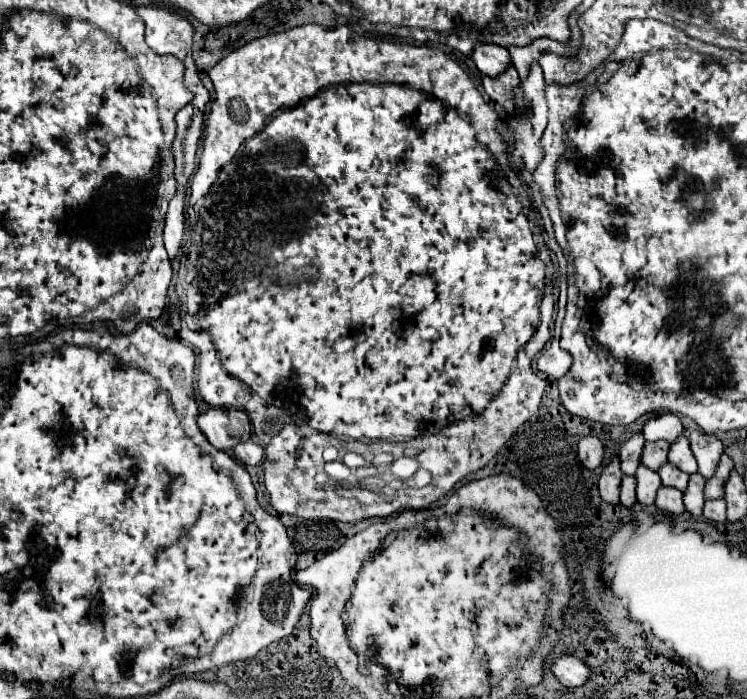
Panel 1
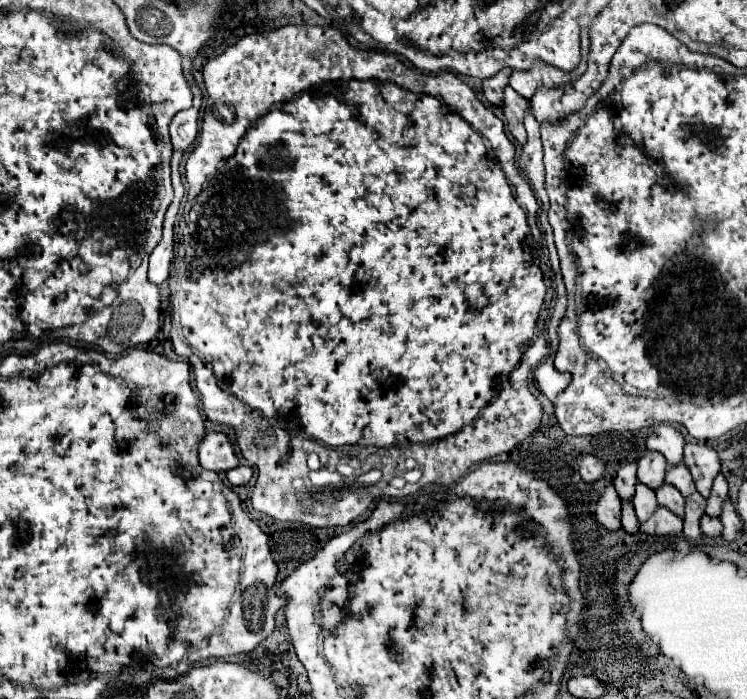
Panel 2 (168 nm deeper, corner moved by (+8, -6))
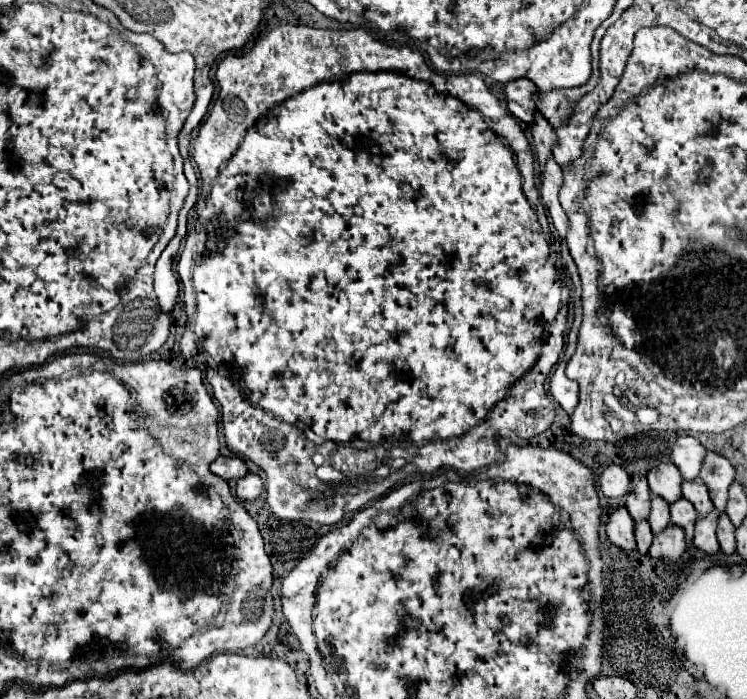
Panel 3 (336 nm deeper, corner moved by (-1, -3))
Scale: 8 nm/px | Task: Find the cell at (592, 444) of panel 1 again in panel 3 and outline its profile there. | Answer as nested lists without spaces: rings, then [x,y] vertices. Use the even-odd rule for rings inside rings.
[[[618,465],[604,467],[600,475],[600,491],[610,499],[622,499],[630,491],[628,473]]]

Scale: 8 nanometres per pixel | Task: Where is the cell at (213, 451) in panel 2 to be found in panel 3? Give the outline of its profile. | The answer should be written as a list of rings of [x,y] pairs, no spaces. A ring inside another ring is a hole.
[[[218,457],[212,465],[210,471],[218,477],[222,477],[224,481],[238,481],[240,477],[244,477],[248,473],[248,467],[242,459],[238,457]]]

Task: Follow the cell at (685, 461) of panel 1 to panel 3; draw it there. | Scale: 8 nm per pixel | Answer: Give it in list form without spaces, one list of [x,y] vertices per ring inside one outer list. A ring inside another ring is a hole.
[[[684,481],[684,483],[682,483],[682,493],[684,493],[684,497],[696,507],[696,511],[698,511],[700,517],[704,517],[706,513],[710,513],[712,501],[710,501],[710,497],[708,497],[706,485],[702,485],[702,483],[698,483],[698,481]]]

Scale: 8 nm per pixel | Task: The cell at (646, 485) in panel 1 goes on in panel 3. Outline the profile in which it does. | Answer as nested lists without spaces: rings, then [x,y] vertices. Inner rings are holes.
[[[652,497],[652,511],[648,523],[654,533],[660,533],[660,529],[666,529],[670,525],[670,505],[662,501],[662,497]]]

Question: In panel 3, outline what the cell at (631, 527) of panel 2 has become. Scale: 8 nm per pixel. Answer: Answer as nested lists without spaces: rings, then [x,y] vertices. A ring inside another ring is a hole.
[[[640,521],[636,523],[636,541],[638,541],[638,553],[646,555],[650,545],[652,545],[652,529],[648,525],[648,521]]]

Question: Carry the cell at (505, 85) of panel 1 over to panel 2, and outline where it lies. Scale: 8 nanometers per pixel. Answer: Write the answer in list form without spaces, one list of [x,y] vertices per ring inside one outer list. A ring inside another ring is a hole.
[[[505,86],[501,112],[503,112],[505,120],[507,120],[509,132],[513,134],[513,138],[515,138],[519,144],[525,144],[525,138],[527,138],[525,128],[523,128],[525,108],[527,108],[527,100],[525,100],[523,96],[519,96],[511,86]]]

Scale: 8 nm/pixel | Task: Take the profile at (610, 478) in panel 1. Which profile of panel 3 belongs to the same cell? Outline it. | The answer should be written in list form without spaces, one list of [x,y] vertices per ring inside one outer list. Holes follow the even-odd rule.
[[[618,507],[606,525],[606,535],[608,539],[624,549],[624,551],[634,551],[636,549],[636,539],[634,539],[634,521],[630,519],[630,513],[626,507]]]

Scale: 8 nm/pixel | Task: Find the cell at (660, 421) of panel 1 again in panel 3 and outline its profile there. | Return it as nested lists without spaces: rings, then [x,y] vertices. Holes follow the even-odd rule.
[[[680,435],[672,447],[672,461],[680,469],[684,481],[698,479],[706,449],[690,435]]]

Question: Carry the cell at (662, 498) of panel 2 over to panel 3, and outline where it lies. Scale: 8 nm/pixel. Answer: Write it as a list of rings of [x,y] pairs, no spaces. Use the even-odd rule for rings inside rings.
[[[680,499],[676,503],[670,505],[670,513],[672,513],[672,525],[678,525],[684,529],[686,533],[686,547],[692,547],[692,531],[694,531],[694,523],[698,519],[698,513],[694,509],[694,505],[690,505],[690,501]]]

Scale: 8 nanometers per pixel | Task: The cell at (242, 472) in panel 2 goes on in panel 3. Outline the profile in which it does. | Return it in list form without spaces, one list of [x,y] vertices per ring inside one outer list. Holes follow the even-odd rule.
[[[248,473],[246,477],[236,481],[236,495],[240,501],[254,501],[260,497],[262,491],[264,491],[262,479],[254,473]]]

